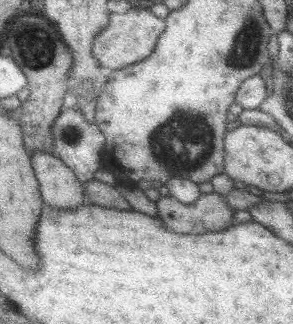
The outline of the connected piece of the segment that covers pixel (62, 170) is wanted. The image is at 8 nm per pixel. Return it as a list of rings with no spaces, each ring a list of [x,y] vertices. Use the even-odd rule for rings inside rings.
[[[32,152],[29,158],[43,204],[55,209],[73,209],[84,202],[77,176],[55,155]]]

